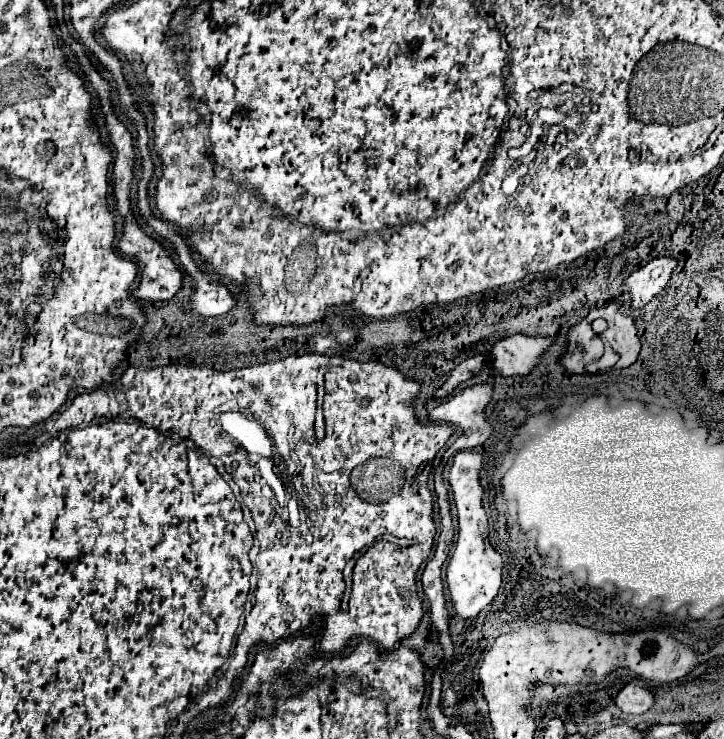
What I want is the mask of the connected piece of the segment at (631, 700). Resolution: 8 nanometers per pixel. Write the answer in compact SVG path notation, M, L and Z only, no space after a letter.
M625 683L619 693L615 695L615 703L623 713L641 715L653 705L653 693L647 687Z

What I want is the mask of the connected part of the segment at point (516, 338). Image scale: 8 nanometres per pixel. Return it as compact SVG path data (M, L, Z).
M511 335L507 339L497 341L489 349L491 369L499 371L503 377L511 375L527 375L537 357L551 345L545 337L527 337L527 335Z

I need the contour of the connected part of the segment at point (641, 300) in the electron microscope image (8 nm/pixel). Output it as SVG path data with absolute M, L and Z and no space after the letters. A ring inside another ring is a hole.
M657 257L653 261L649 261L647 265L643 265L641 269L633 271L625 279L625 285L629 287L629 295L631 295L631 307L637 309L637 307L649 303L649 299L655 297L667 285L675 267L677 267L677 263L673 259Z

